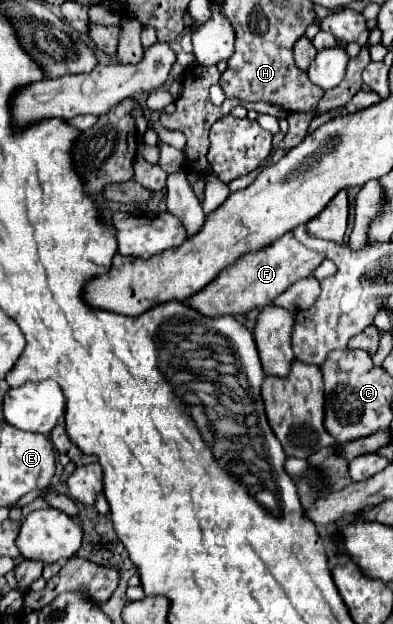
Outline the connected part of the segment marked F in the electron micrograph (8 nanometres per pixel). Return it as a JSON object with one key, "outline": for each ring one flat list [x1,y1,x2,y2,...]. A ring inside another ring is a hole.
{"outline":[[287,232,285,236,277,238,273,244,265,246,263,250,249,252,243,258,229,264,227,268,223,268,219,276,213,282,209,282,201,292,191,296,187,304,205,316,225,316,227,312,231,316,239,316,253,308,263,308,271,304,291,284,311,276,313,270,323,260,325,260,323,252,305,248,301,242,295,240,293,232]]}

